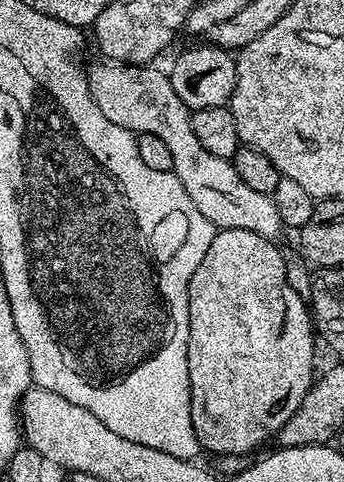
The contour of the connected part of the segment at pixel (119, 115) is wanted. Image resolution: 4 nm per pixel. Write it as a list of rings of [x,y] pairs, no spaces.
[[[98,60],[94,67],[89,67],[86,79],[92,92],[92,100],[96,100],[96,108],[112,120],[112,124],[120,124],[135,136],[151,134],[164,140],[165,146],[172,155],[173,173],[184,184],[184,192],[188,192],[188,200],[218,230],[244,228],[248,232],[256,232],[260,236],[274,240],[284,230],[280,220],[280,212],[276,212],[273,197],[264,192],[255,192],[248,188],[240,176],[236,176],[233,161],[220,156],[212,156],[200,140],[196,140],[196,132],[192,132],[191,110],[176,96],[176,88],[172,88],[170,75],[165,69],[157,70],[157,65],[128,66],[115,64],[109,60]]]

